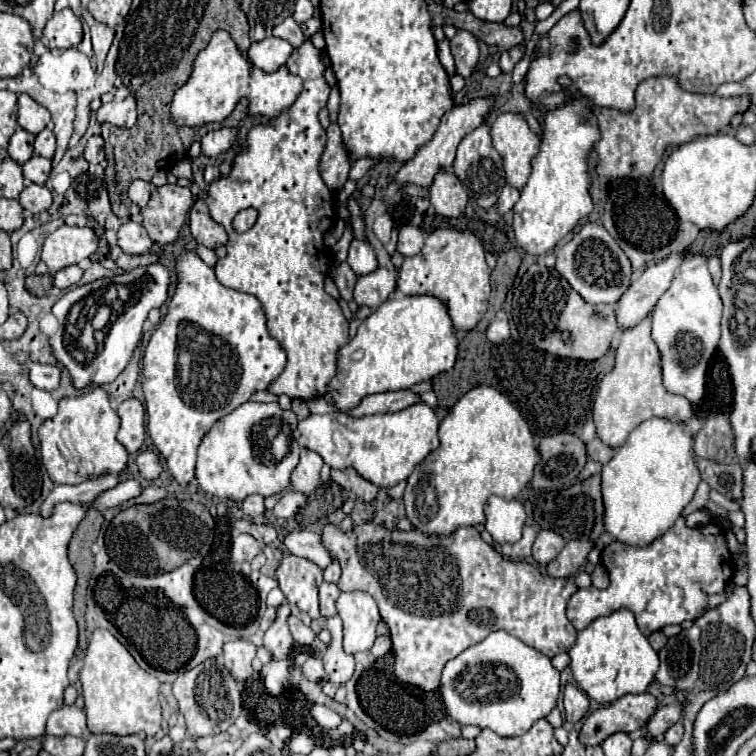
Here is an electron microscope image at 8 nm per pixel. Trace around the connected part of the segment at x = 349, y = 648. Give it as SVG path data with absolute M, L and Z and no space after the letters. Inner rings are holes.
M361 590L341 592L341 596L337 598L337 614L341 616L345 626L343 650L347 654L369 650L377 638L375 628L381 620L373 596Z

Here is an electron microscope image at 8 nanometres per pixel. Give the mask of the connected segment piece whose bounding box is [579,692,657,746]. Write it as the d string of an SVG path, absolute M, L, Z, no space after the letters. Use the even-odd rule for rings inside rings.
M627 694L609 706L601 706L585 716L579 730L579 740L585 746L599 746L607 736L615 732L633 732L643 728L653 716L657 700L643 694Z

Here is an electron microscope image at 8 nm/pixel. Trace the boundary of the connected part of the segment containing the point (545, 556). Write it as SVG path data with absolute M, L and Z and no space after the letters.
M541 530L533 544L533 558L541 566L547 566L553 558L557 558L557 554L563 550L563 546L565 546L565 540L559 538L559 534L555 534L551 530Z

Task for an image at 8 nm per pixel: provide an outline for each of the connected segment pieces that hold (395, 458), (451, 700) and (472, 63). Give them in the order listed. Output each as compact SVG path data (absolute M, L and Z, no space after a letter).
M415 402L393 414L371 414L357 420L351 420L343 412L311 414L299 420L299 446L317 452L331 468L343 470L353 466L369 482L389 488L407 480L415 464L439 446L437 428L439 418L425 402Z
M499 630L445 664L441 696L449 716L459 724L491 728L495 734L511 738L525 734L533 722L545 718L557 706L559 672L547 656Z
M457 30L457 34L451 38L451 54L455 60L455 74L469 78L479 60L477 38L467 30Z

